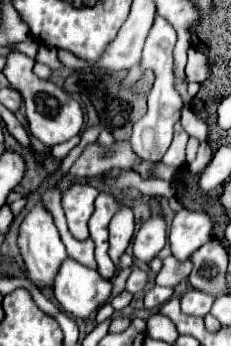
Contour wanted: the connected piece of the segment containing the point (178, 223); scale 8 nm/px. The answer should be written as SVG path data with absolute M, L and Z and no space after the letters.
M181 209L175 214L169 228L168 240L171 252L179 259L185 261L191 257L193 251L197 251L203 243L211 239L213 231L213 217L203 211L189 211Z

